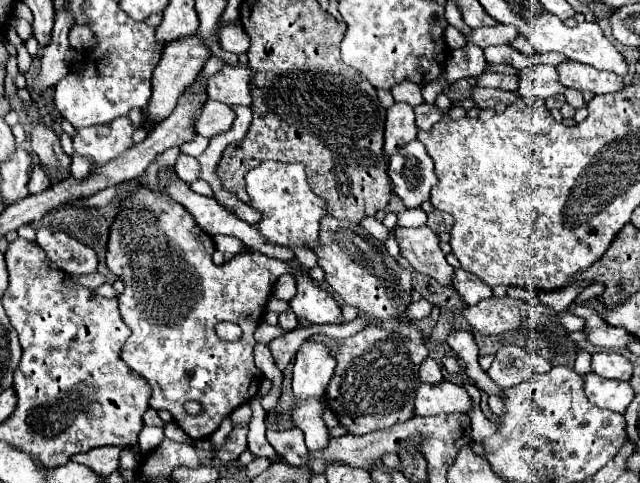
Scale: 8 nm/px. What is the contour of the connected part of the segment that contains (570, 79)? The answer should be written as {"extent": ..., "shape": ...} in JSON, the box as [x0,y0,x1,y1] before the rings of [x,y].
{"extent":[556,59,624,95],"shape":[[[566,59],[560,65],[556,65],[556,71],[562,85],[578,91],[592,91],[594,95],[616,93],[624,87],[624,81],[620,75],[612,71],[598,71],[594,67],[576,63],[572,59]]]}

